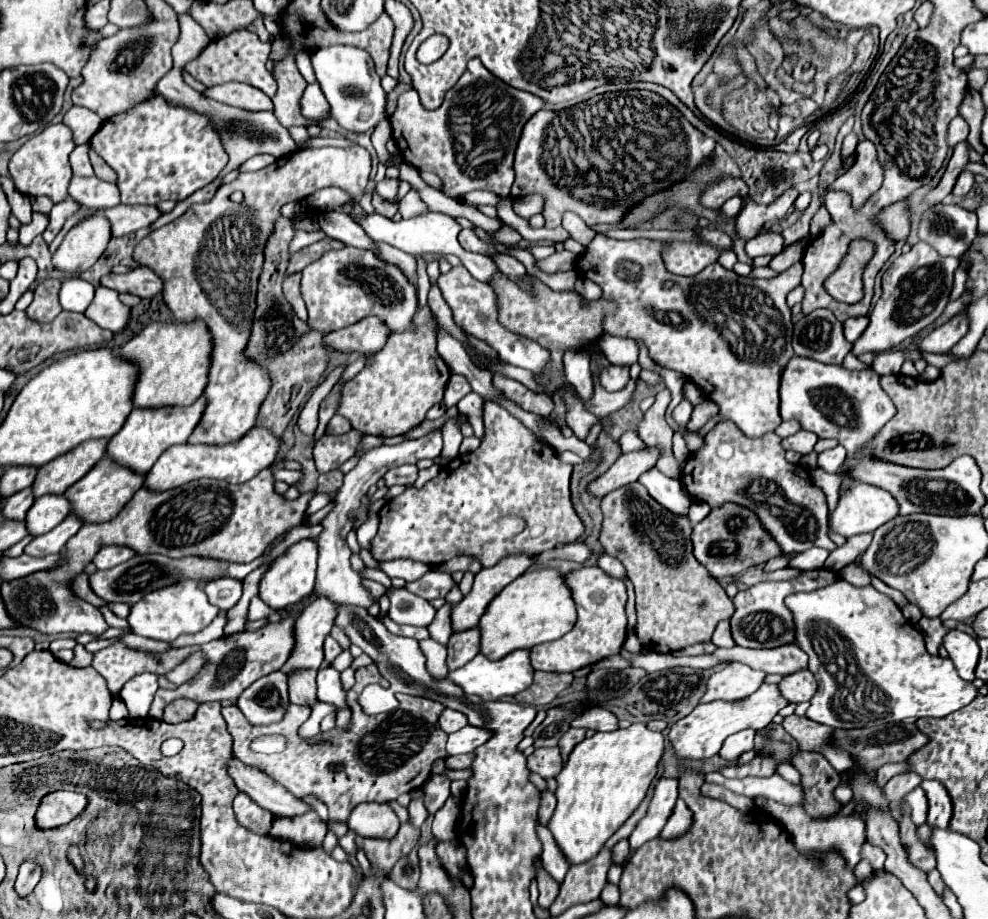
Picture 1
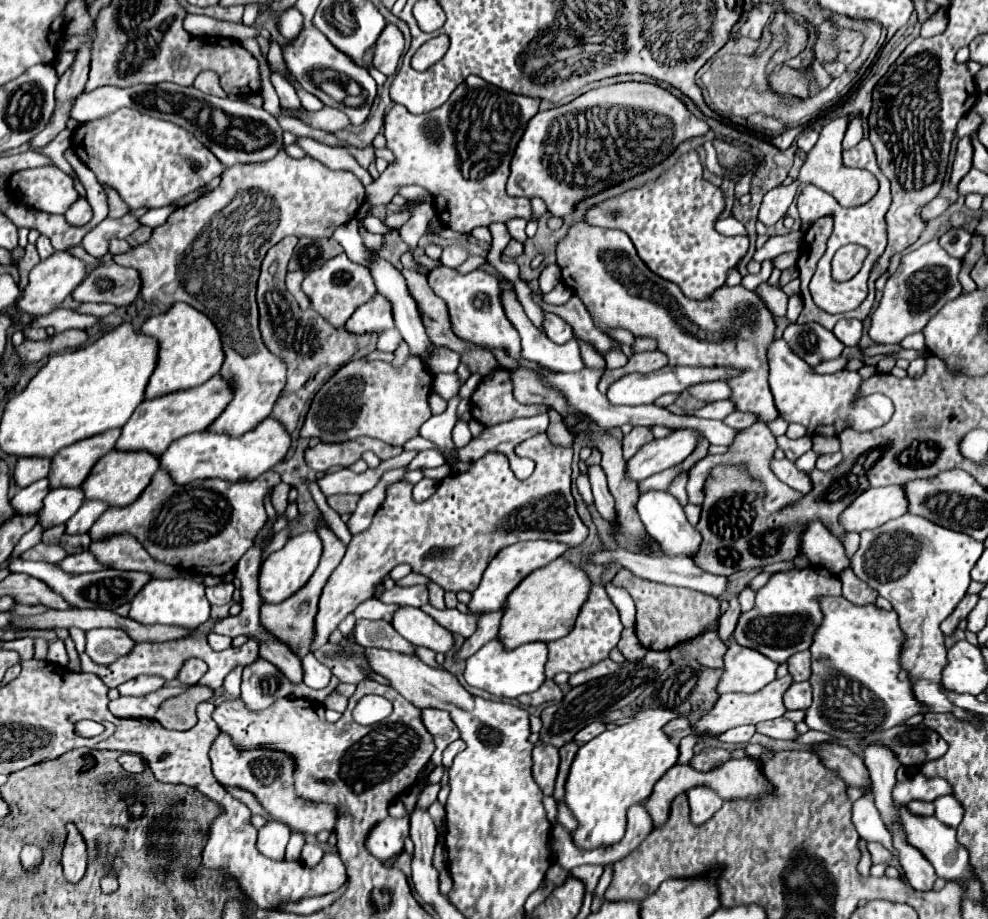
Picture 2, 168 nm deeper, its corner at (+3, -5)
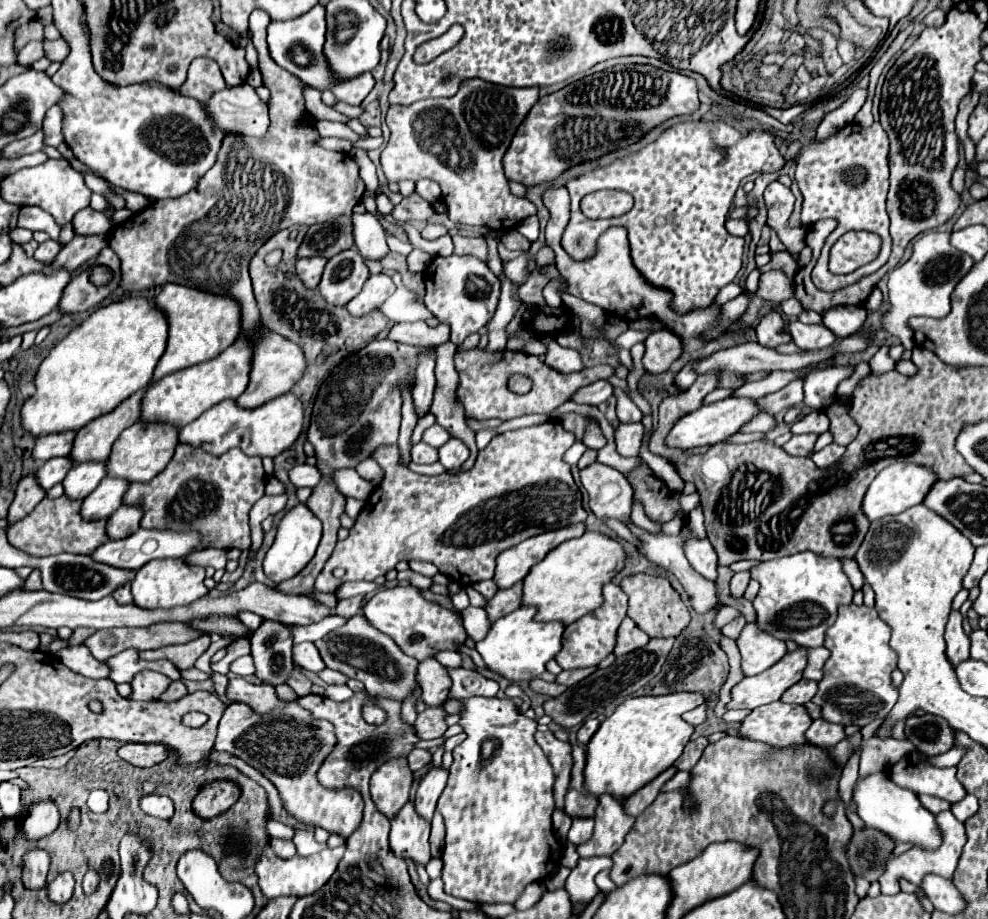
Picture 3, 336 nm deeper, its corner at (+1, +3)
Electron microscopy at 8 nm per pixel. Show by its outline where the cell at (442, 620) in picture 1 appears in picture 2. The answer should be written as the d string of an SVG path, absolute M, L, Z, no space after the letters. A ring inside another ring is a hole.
M429 582L427 584L427 590L429 590L429 596L431 596L431 604L435 606L435 608L445 608L445 602L443 602L443 588L439 586L439 584L435 584L435 582Z

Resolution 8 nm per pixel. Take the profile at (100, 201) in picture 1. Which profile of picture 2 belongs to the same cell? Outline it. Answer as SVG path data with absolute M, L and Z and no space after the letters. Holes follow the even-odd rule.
M79 198L77 204L73 204L73 208L69 208L69 212L65 214L65 220L71 226L85 226L91 222L91 218L93 218L93 210L91 210L87 198Z

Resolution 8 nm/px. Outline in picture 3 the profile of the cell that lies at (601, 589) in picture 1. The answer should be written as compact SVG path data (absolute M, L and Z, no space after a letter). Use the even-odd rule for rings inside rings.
M605 584L603 586L603 604L593 610L591 614L579 618L577 622L569 624L563 632L563 640L561 640L561 650L555 656L557 664L563 670L571 670L571 668L587 668L587 666L597 666L609 652L613 652L615 648L615 636L617 636L617 628L623 622L623 618L627 616L627 596L625 592L617 586L617 584Z

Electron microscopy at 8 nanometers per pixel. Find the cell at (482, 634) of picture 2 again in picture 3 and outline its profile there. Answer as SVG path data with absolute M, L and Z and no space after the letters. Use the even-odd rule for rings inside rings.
M517 582L513 588L497 590L497 594L485 606L489 622L495 622L501 616L507 616L507 612L513 612L515 608L519 608L519 604L521 604L521 588L523 588L523 584Z

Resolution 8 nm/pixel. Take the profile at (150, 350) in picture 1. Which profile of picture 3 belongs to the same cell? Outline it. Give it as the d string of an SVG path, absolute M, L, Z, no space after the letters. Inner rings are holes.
M165 284L161 294L155 298L155 306L165 314L169 324L167 350L153 372L155 382L167 376L169 372L179 372L183 368L191 368L195 364L219 356L225 348L229 348L237 340L241 314L239 304L229 296L215 296L179 284Z

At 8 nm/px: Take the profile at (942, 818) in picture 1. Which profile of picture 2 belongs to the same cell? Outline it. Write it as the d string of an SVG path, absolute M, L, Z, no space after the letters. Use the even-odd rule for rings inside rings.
M943 796L941 800L935 800L935 816L943 822L943 824L949 824L953 828L957 828L963 820L963 806L961 802L955 798L955 796Z

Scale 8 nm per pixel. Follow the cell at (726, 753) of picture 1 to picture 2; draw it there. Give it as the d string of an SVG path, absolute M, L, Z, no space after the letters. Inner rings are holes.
M743 724L743 726L737 726L737 728L729 728L729 732L723 732L719 736L719 740L727 742L727 744L745 746L751 740L753 734L755 734L755 726L753 724Z

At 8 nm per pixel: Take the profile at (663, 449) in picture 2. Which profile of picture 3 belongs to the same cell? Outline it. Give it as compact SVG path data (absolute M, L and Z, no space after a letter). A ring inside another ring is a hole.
M725 398L719 402L713 402L709 406L701 406L693 412L689 412L687 416L683 416L667 434L665 444L669 448L681 448L681 450L693 450L699 446L707 446L707 444L717 444L725 438L729 438L731 434L735 434L741 424L745 424L747 420L751 420L753 416L757 416L759 410L755 408L755 400L749 398Z

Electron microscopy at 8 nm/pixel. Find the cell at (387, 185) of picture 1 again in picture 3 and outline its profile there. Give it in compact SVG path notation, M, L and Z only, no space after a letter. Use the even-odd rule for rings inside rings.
M419 180L417 182L417 194L421 198L425 198L427 202L435 202L441 196L441 188L439 188L439 184L435 184L431 180Z

